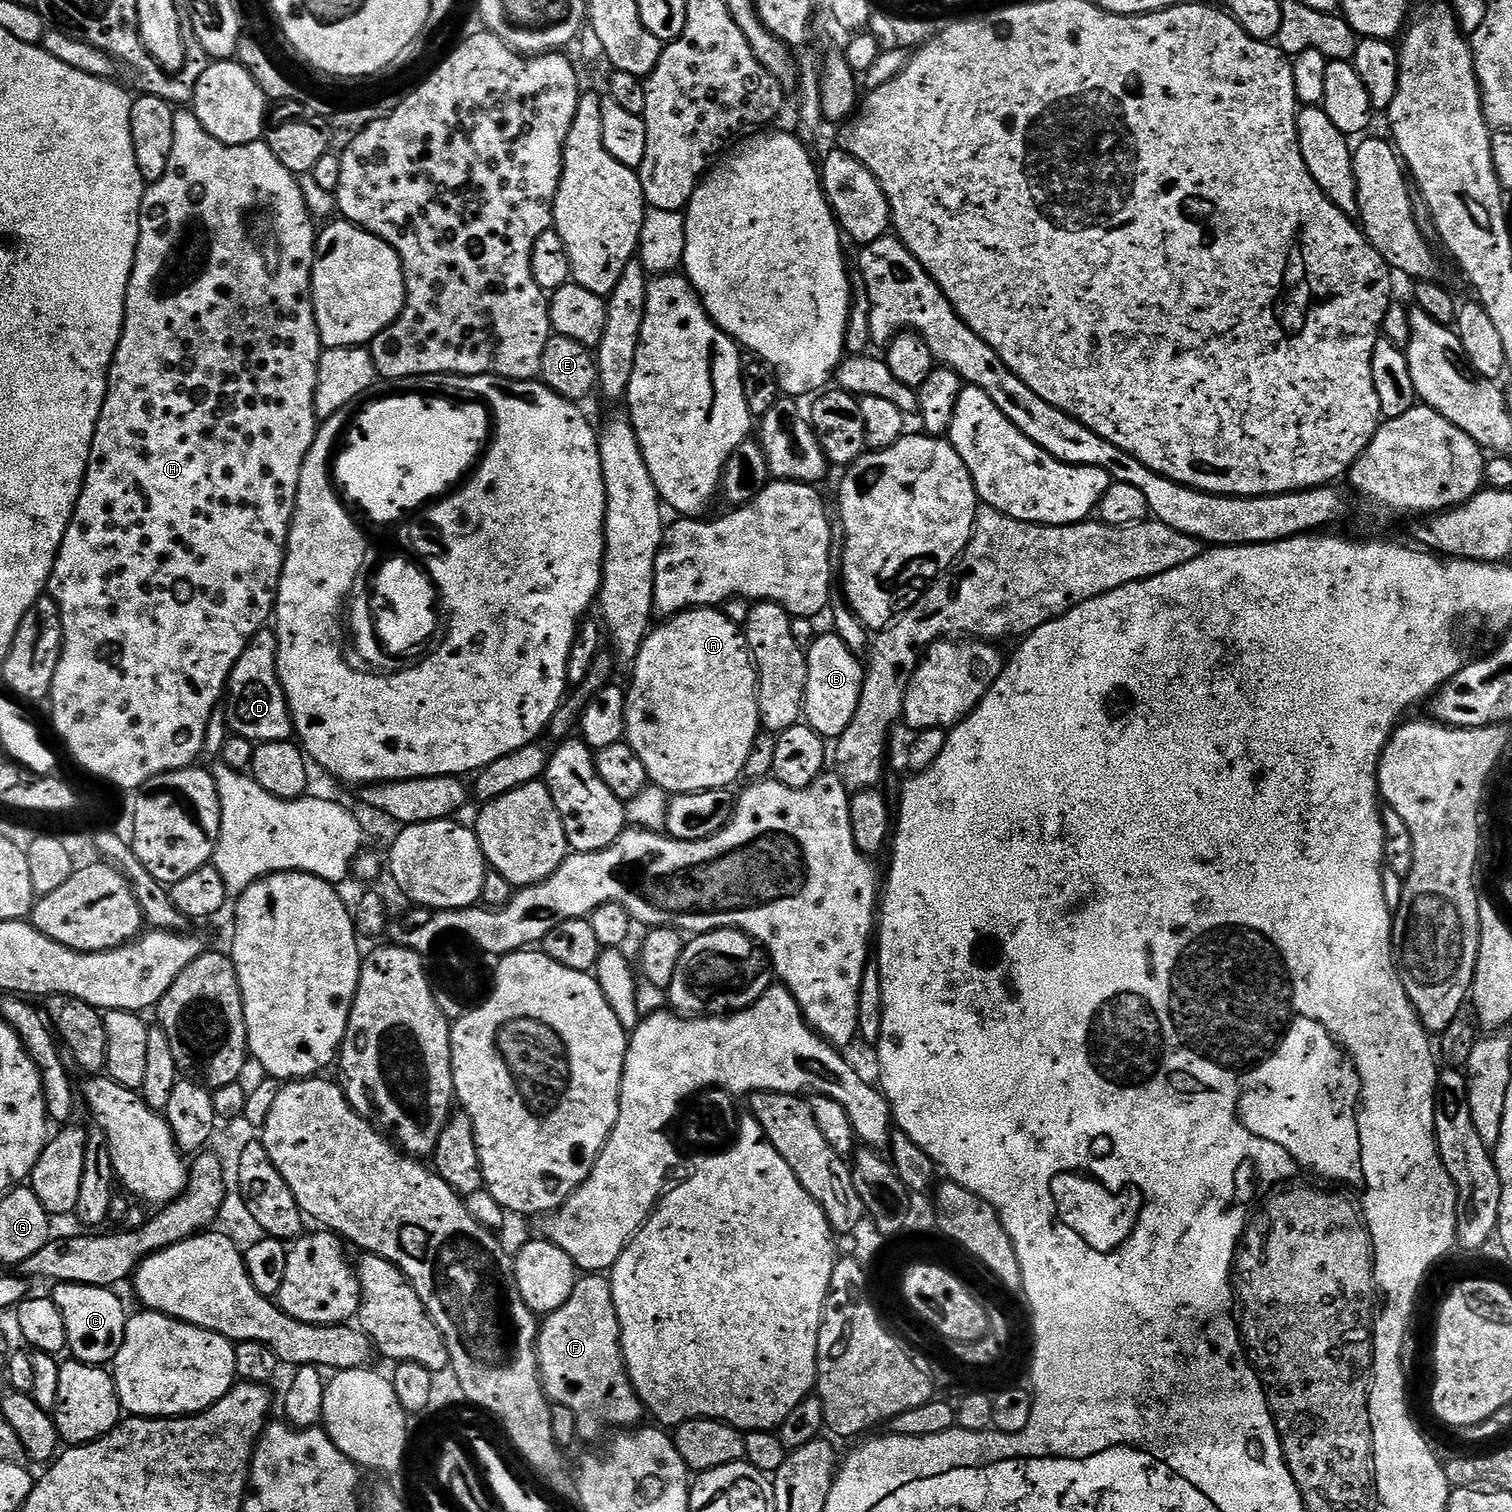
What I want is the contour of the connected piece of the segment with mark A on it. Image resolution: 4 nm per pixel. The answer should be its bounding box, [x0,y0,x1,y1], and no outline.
[626,607,762,794]

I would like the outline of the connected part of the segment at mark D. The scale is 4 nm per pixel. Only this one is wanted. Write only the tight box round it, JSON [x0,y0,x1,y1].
[226,626,294,744]

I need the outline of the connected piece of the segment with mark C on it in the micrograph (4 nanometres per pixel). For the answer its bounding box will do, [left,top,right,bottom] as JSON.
[50,1284,129,1365]

